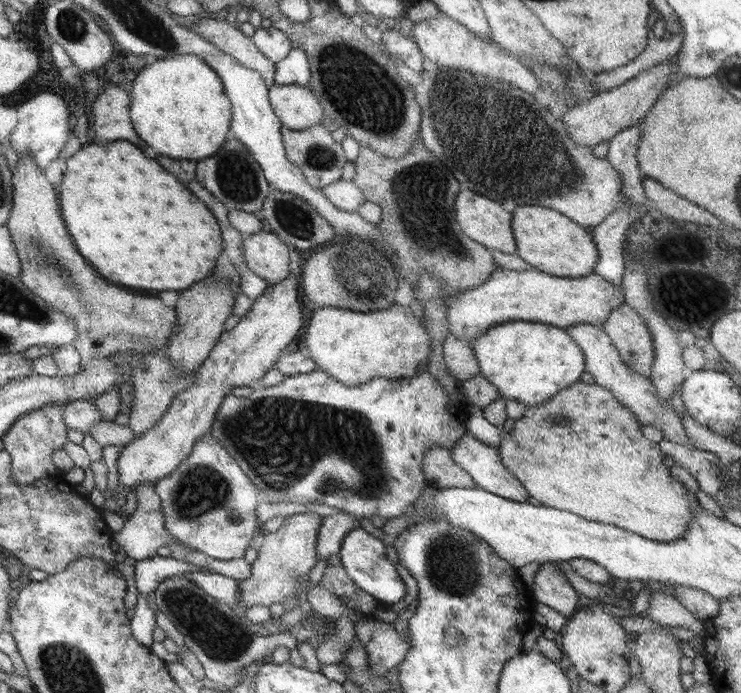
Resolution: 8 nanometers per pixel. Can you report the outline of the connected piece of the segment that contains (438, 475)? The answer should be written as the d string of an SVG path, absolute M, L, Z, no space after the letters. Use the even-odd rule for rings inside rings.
M434 446L424 452L422 472L426 485L439 489L446 487L474 488L474 479L454 463L449 449Z

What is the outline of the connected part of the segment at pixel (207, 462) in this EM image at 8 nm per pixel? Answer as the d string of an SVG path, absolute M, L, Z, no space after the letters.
M210 433L198 439L191 455L182 460L180 466L172 474L156 481L154 487L162 503L165 528L178 542L207 554L210 558L225 561L244 559L244 552L248 550L248 546L251 546L261 534L257 517L258 490L256 486L248 480L244 471L224 449L224 445Z

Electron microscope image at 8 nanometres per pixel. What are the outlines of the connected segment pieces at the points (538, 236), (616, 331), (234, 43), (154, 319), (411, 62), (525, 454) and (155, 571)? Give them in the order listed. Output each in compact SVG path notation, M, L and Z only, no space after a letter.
M517 206L512 213L517 254L524 262L558 278L580 278L593 273L598 263L598 250L593 235L584 227L546 206Z
M624 303L611 312L601 327L618 349L619 355L626 366L645 377L650 376L652 366L654 366L654 341L652 341L650 330L641 318L640 313Z
M204 16L198 18L191 29L240 65L260 73L266 86L274 84L275 64L259 52L251 37L242 34L239 28L226 22L224 18L215 20Z
M19 156L12 172L12 182L13 207L5 225L21 263L19 279L27 290L75 322L77 338L72 345L81 354L80 370L96 357L118 352L161 354L176 329L175 307L164 305L160 298L134 296L118 286L114 288L92 270L72 244L60 214L56 188L46 179L44 169L34 162L32 156Z
M399 28L387 30L381 36L388 54L414 72L423 72L422 54L415 40L405 37Z
M583 381L572 384L569 388L560 390L552 399L540 404L536 407L528 406L526 413L522 418L515 421L514 428L510 431L504 432L498 447L498 453L502 457L502 463L506 465L506 470L510 471L523 487L526 487L528 495L533 496L550 508L557 508L558 510L565 510L586 520L592 522L602 522L618 526L618 528L629 531L630 533L638 534L644 538L648 538L656 542L674 542L676 538L682 538L682 534L686 534L686 526L690 522L692 515L692 502L696 502L697 498L694 493L686 489L681 481L678 481L670 475L670 468L663 462L665 454L658 446L658 443L646 439L642 435L642 424L638 422L636 415L630 409L620 404L616 397L614 397L606 388L598 384L586 384Z
M156 555L149 559L137 560L134 562L135 581L137 592L147 598L156 590L164 579L171 576L187 575L188 572L198 570L190 563L175 559L174 557L164 557Z

